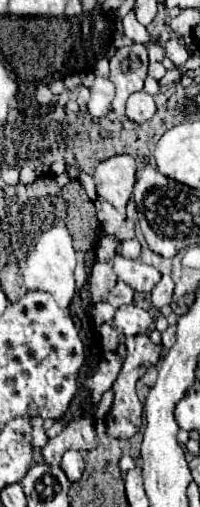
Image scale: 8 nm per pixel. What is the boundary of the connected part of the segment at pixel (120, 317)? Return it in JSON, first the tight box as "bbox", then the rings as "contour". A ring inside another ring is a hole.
{"bbox":[112,303,152,335],"contour":[[[130,303],[130,305],[116,309],[112,323],[118,333],[140,335],[140,333],[148,333],[148,329],[152,327],[152,315],[140,307],[136,307],[134,303]]]}

